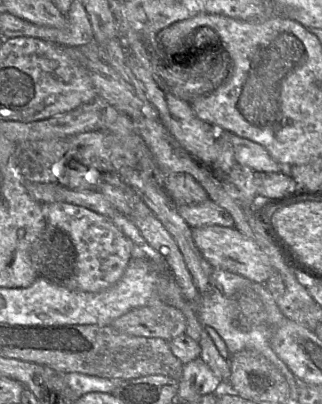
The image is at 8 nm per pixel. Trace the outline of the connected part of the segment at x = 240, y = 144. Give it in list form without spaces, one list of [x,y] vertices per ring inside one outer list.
[[[232,133],[230,144],[235,161],[255,172],[281,172],[290,175],[291,165],[283,165],[271,158],[267,150],[258,143]]]

